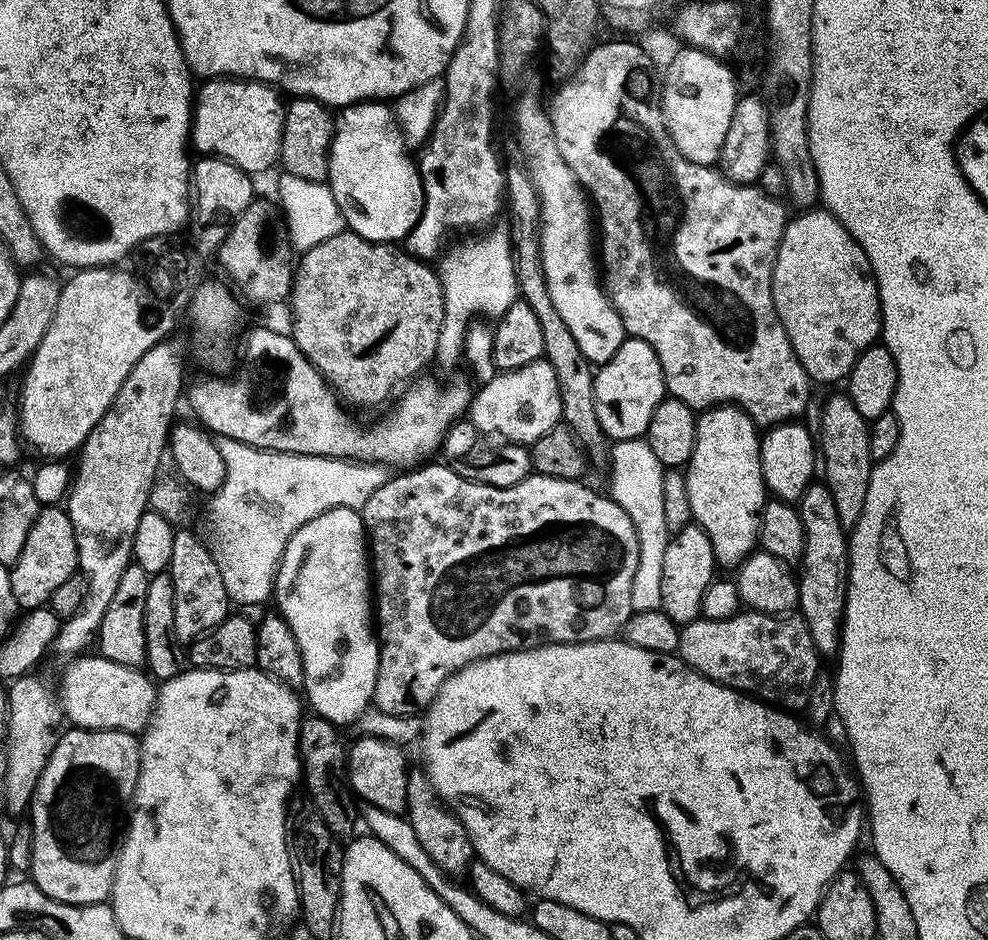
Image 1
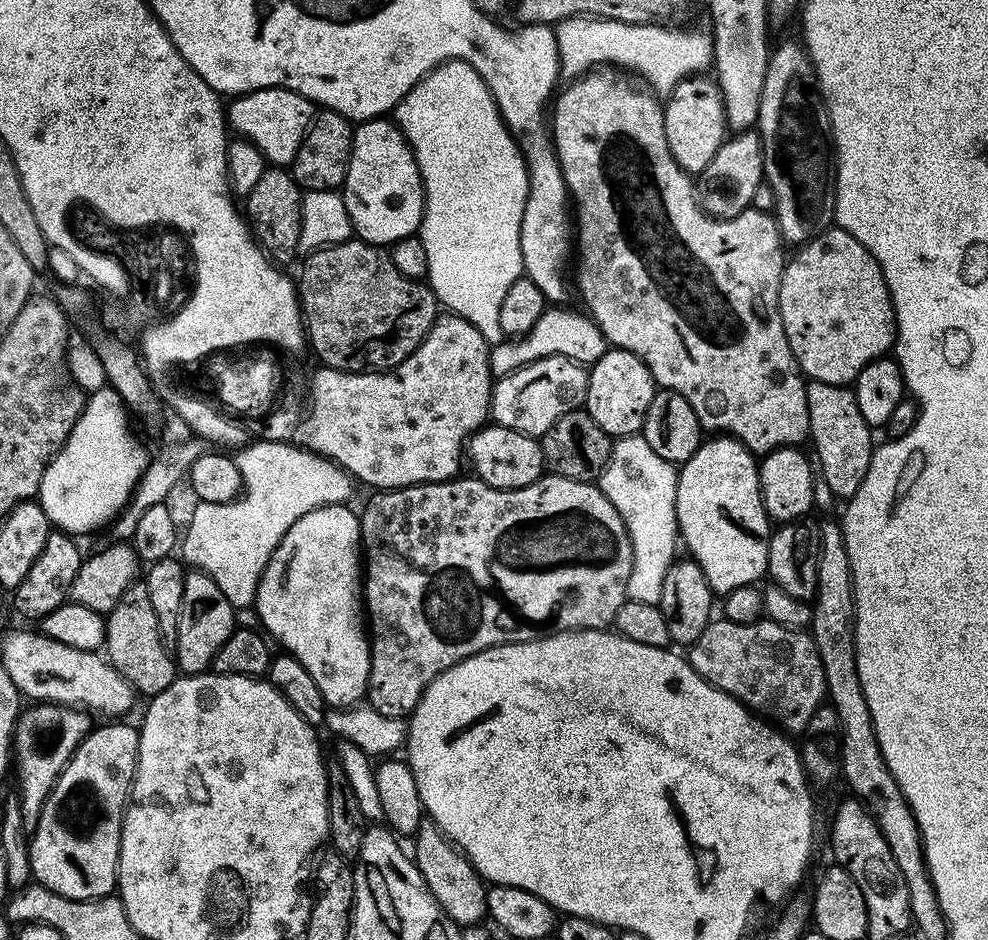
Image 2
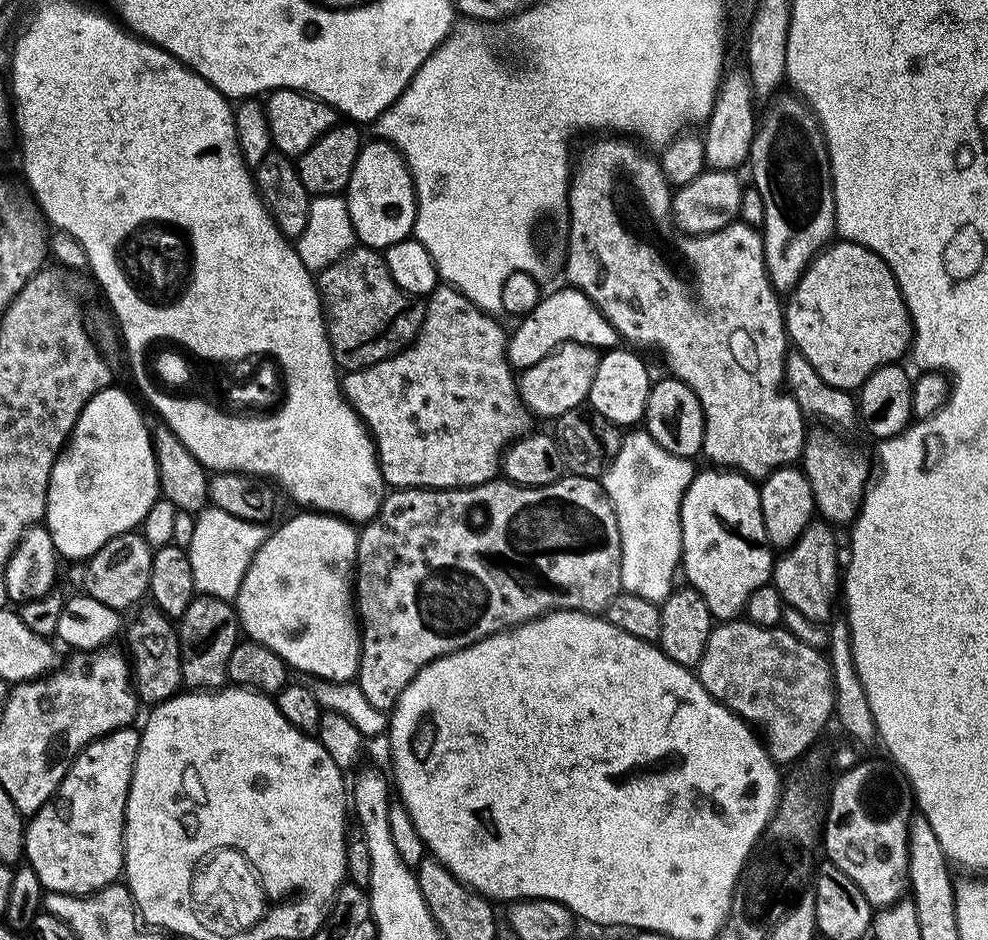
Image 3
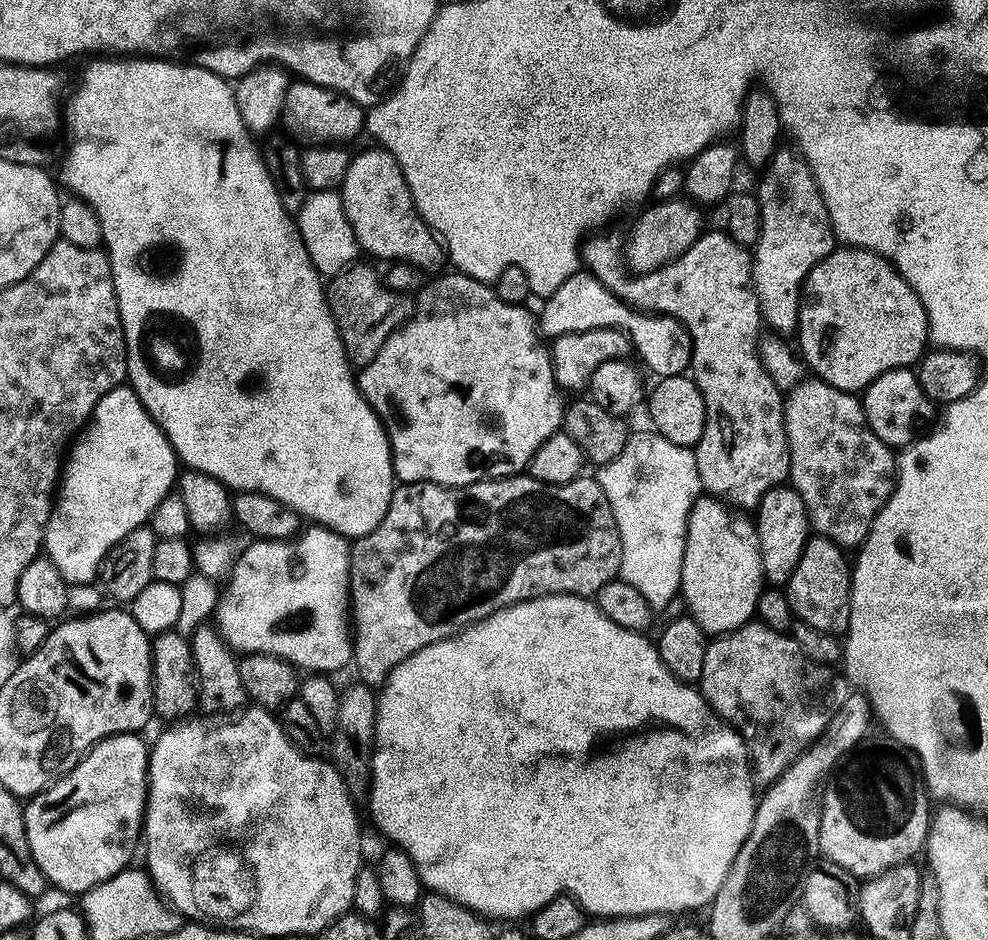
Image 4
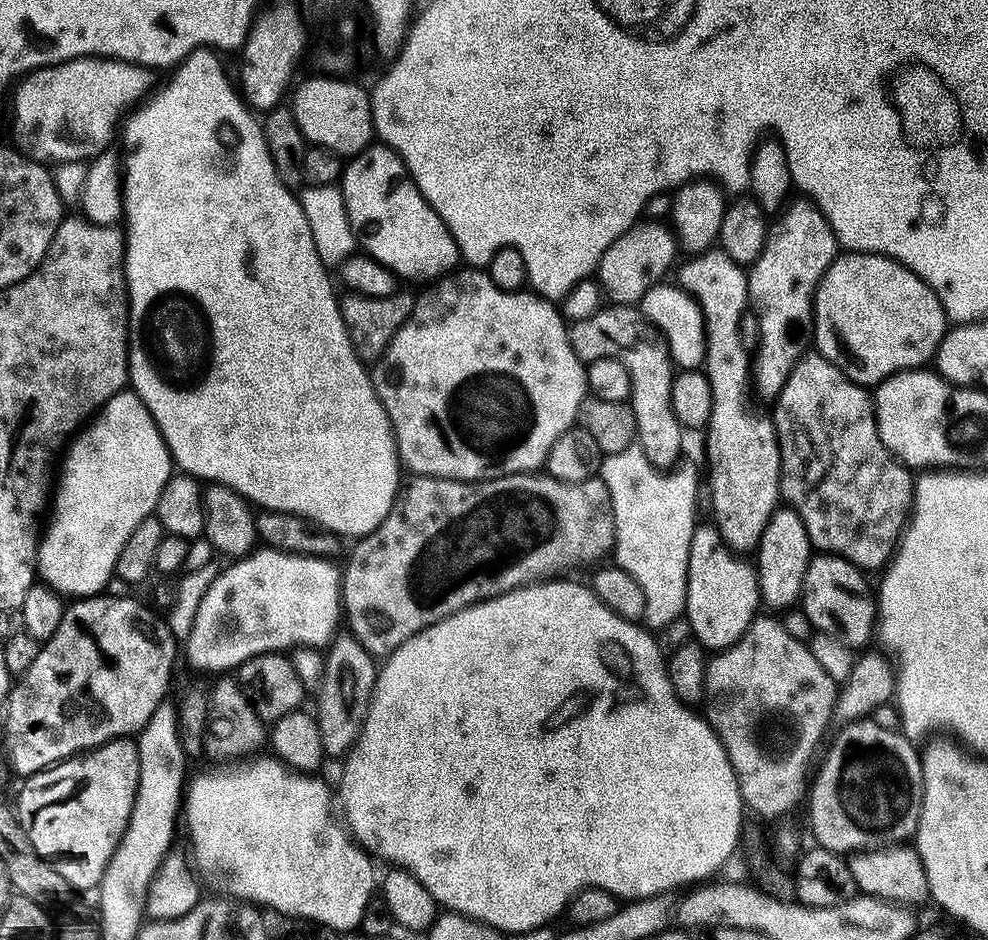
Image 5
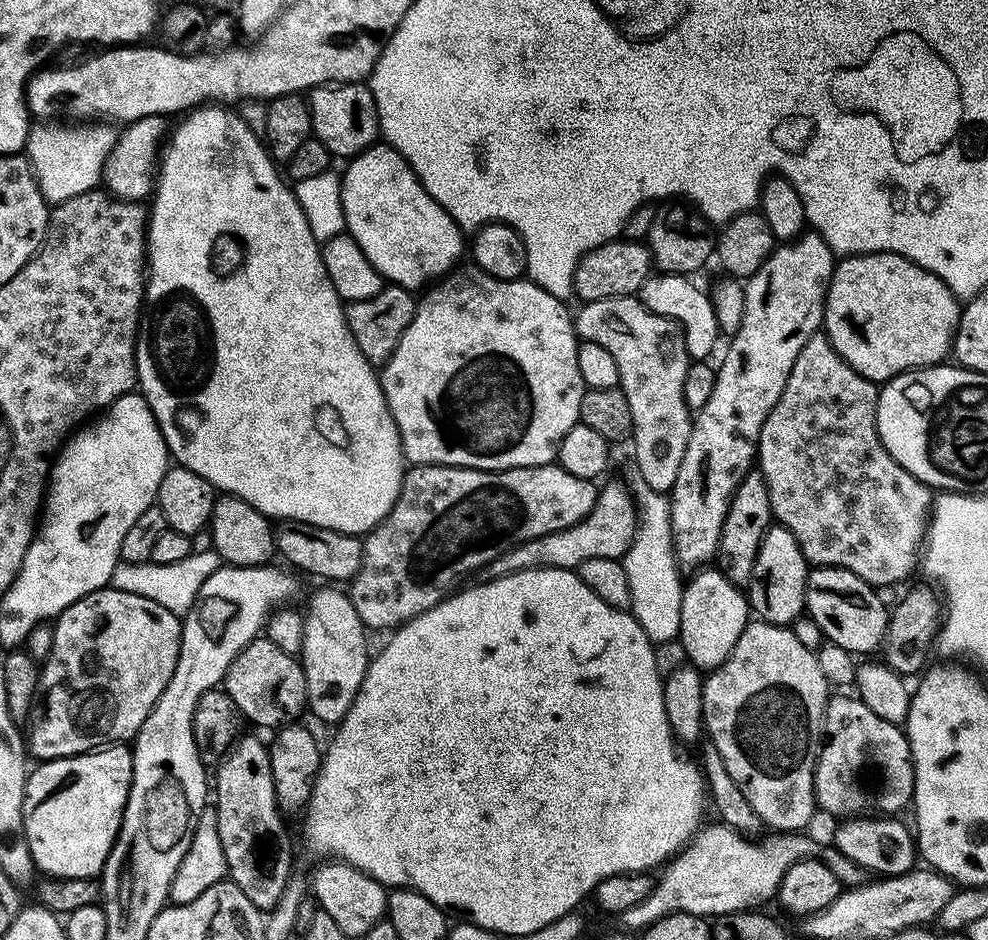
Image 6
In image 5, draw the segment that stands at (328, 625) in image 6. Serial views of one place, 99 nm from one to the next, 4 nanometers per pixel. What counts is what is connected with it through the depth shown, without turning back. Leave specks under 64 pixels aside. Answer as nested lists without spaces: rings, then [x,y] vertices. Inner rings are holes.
[[[351,634],[337,635],[327,645],[324,658],[324,673],[315,689],[316,710],[314,717],[321,731],[325,757],[343,758],[352,749],[352,743],[358,738],[360,725],[368,712],[368,703],[372,697],[372,688],[376,685],[377,661],[356,641]]]

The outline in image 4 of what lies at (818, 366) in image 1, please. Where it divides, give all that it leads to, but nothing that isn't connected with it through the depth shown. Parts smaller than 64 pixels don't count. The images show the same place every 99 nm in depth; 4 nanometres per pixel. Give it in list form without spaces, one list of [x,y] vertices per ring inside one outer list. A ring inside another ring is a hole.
[[[841,247],[812,275],[804,313],[804,344],[815,363],[841,383],[871,390],[886,374],[919,365],[937,339],[936,314],[927,294],[888,256],[868,248]]]

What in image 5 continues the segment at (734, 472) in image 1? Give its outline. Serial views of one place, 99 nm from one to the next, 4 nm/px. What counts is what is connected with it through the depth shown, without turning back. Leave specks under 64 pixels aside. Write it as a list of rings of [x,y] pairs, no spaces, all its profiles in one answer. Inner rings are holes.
[[[701,523],[692,535],[686,582],[684,616],[692,627],[695,643],[705,650],[723,650],[746,634],[762,608],[755,567],[743,555],[727,548],[711,523]]]

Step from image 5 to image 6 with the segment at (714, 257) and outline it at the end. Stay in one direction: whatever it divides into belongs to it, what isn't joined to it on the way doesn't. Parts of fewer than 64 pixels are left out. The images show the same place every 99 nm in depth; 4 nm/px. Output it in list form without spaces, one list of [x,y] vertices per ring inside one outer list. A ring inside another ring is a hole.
[[[752,470],[736,487],[730,506],[726,510],[726,522],[722,522],[718,567],[730,582],[744,586],[754,574],[754,558],[758,558],[758,546],[767,534],[774,517],[770,498],[759,471]]]

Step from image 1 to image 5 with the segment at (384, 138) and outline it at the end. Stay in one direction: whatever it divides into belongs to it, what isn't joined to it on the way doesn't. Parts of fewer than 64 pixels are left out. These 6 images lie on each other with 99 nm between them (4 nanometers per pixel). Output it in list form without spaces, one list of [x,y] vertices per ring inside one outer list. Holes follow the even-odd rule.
[[[383,142],[369,144],[364,151],[351,157],[343,165],[342,179],[338,187],[344,194],[346,214],[350,218],[350,226],[356,231],[359,247],[397,277],[405,276],[408,280],[432,282],[457,267],[456,243],[446,222],[442,222],[442,218],[438,218],[438,214],[426,202],[426,198],[422,198],[418,186],[412,181],[412,176],[404,164],[404,159],[393,148],[389,148]]]

